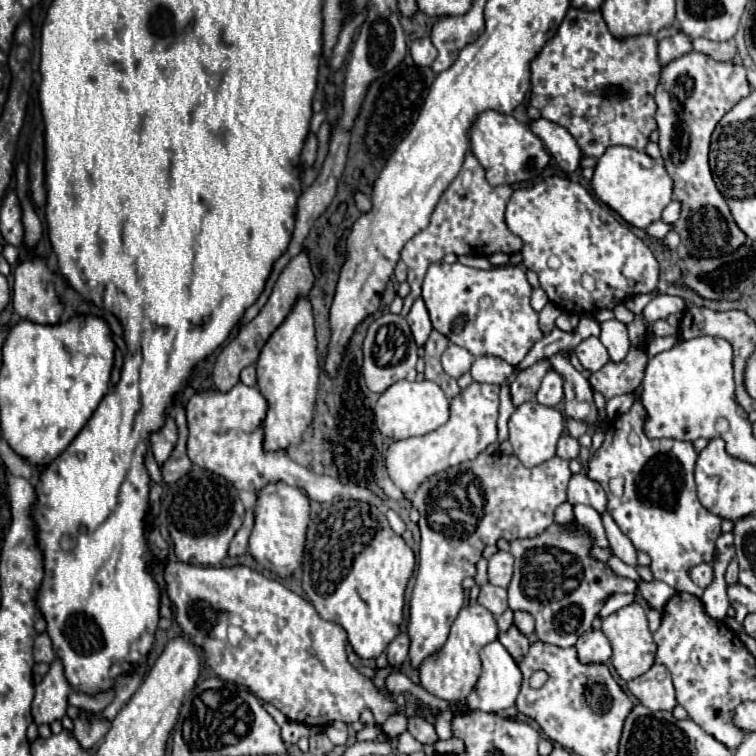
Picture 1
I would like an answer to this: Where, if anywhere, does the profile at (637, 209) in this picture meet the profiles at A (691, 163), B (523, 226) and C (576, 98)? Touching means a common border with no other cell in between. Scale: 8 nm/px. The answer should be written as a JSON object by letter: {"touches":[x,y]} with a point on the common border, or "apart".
{"A":{"touches":[670,177]},"B":{"touches":[611,210]},"C":{"touches":[620,145]}}

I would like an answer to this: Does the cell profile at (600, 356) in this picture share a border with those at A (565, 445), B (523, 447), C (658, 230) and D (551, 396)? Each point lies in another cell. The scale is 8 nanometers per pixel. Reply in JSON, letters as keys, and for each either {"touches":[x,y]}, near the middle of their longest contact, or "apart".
{"A":"apart","B":"apart","C":"apart","D":"apart"}

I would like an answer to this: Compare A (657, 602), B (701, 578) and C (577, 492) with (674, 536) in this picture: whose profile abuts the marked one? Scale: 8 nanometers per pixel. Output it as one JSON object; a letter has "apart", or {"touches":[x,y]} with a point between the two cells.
{"A":{"touches":[666,583]},"B":{"touches":[692,579]},"C":{"touches":[601,486]}}

